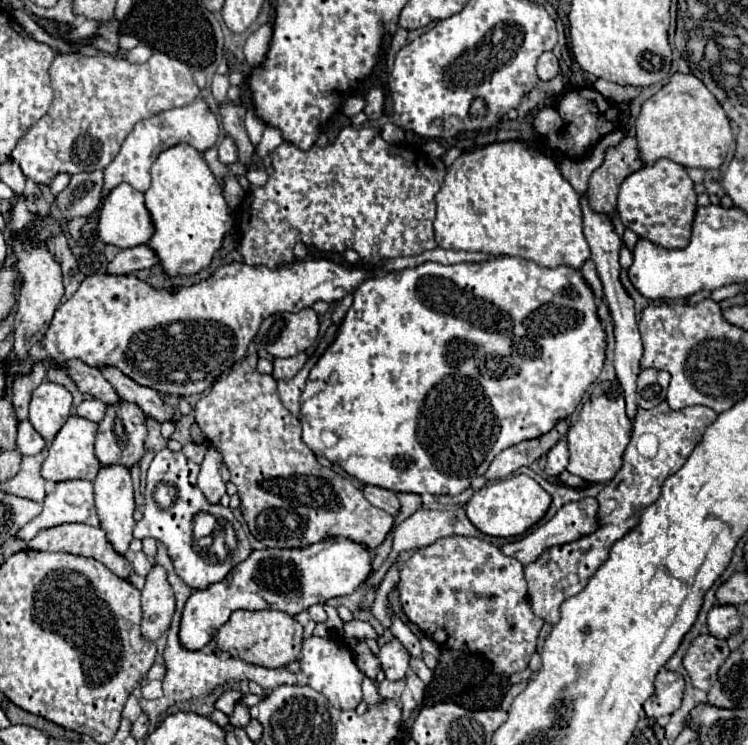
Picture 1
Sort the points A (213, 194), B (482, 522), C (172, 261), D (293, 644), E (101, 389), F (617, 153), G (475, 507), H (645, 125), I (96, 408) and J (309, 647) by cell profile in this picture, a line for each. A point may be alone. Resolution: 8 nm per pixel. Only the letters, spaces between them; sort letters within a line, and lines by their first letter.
A C
B G
D
E
F
H
I
J

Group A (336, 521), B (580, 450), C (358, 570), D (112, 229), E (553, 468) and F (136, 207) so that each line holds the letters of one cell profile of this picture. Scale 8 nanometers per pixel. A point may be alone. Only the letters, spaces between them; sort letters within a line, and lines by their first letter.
A
B
C
D F
E

